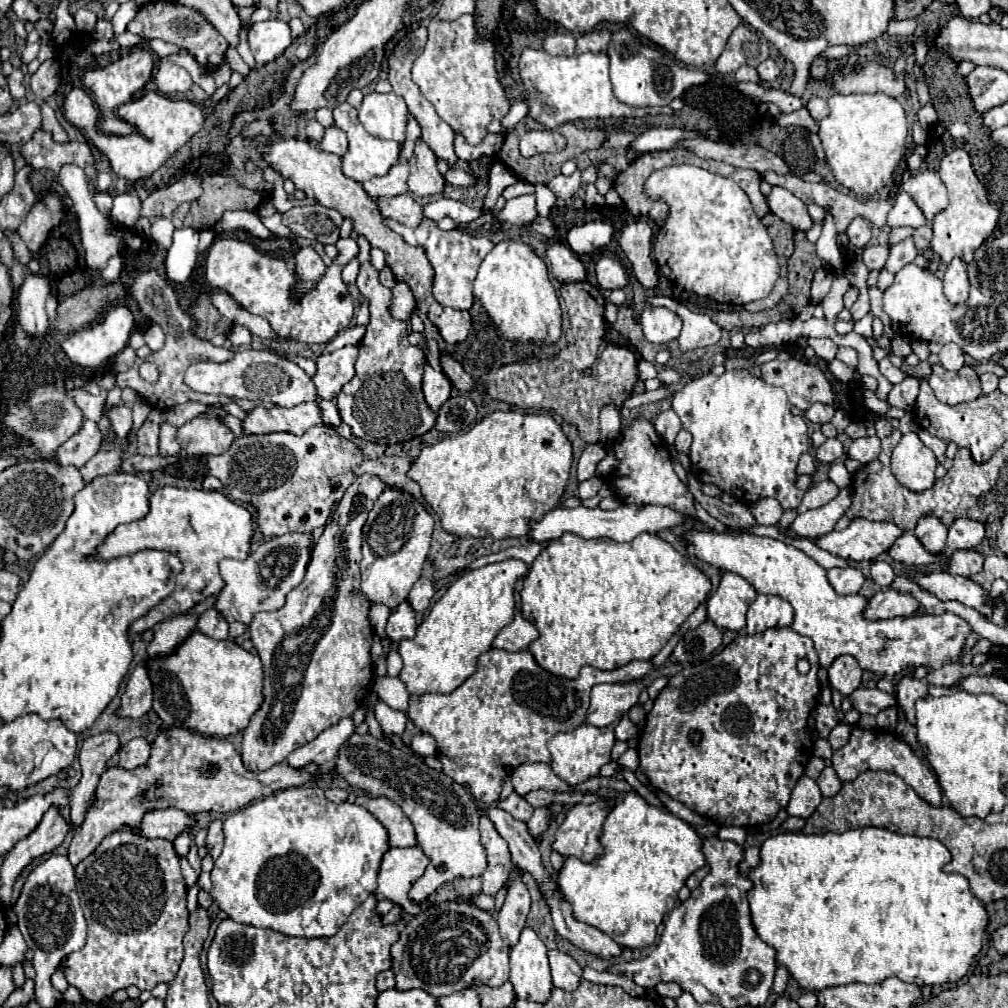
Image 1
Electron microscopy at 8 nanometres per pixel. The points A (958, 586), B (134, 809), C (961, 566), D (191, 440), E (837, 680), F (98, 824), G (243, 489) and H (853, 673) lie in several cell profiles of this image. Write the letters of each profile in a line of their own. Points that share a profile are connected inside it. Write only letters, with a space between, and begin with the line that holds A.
A
B F
C
D
E H
G

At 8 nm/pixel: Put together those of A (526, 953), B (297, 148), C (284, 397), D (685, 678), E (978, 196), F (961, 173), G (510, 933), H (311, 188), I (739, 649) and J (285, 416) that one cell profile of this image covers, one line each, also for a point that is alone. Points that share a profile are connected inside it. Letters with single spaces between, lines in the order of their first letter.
A
B H
C
D I
E F
G
J

